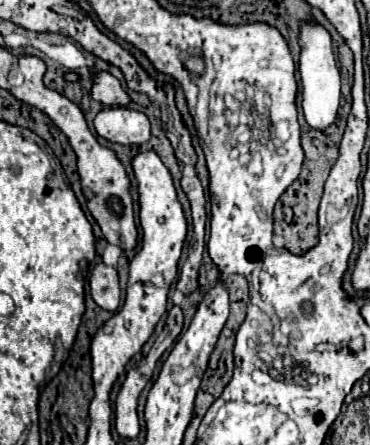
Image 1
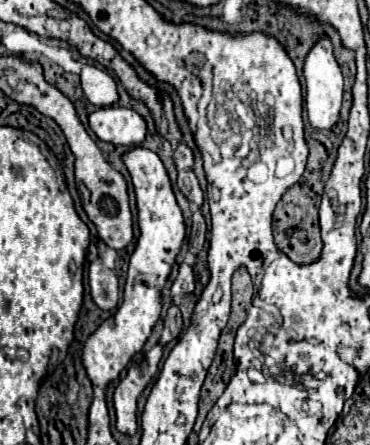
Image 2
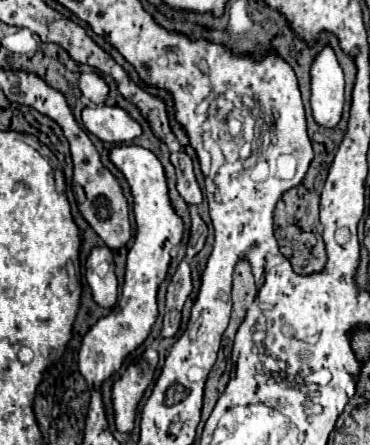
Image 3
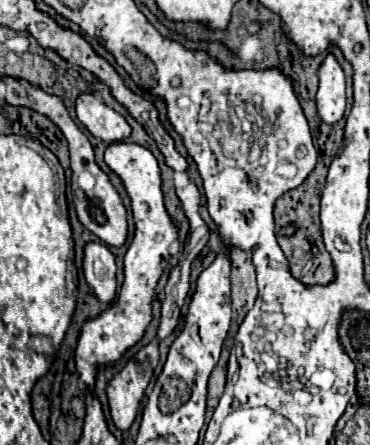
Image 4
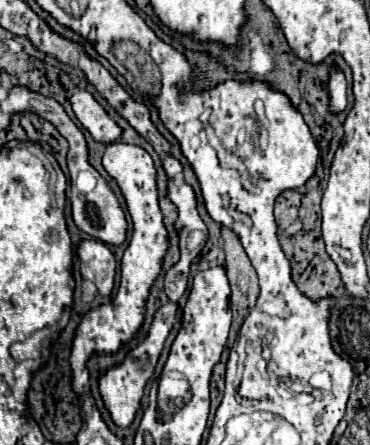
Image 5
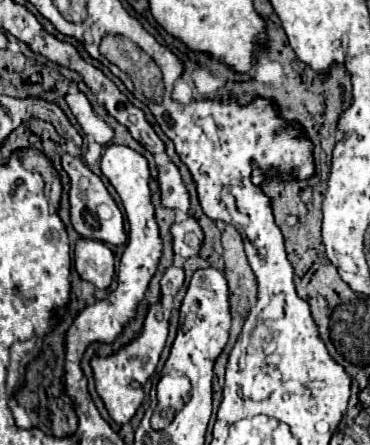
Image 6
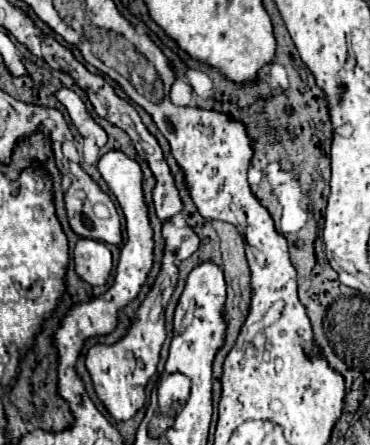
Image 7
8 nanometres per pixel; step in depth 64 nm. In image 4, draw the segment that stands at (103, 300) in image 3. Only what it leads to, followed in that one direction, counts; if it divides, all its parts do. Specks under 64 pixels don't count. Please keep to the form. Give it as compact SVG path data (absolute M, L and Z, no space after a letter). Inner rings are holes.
M88 242L82 262L84 278L94 294L103 303L112 303L116 297L116 264L114 254L100 242Z

